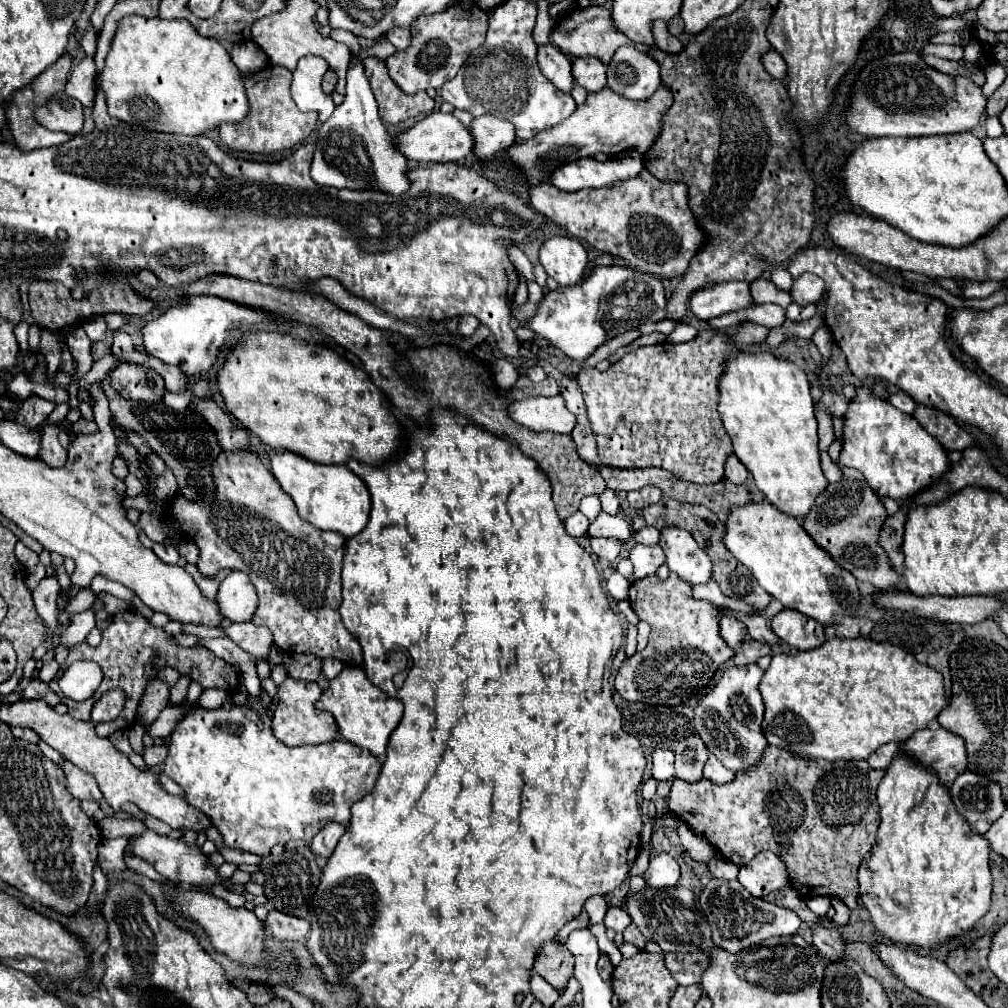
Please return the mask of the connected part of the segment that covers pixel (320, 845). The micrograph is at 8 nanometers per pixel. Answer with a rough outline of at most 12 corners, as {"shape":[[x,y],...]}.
{"shape":[[327,823],[311,841],[317,855],[329,857],[345,833],[339,823]]}

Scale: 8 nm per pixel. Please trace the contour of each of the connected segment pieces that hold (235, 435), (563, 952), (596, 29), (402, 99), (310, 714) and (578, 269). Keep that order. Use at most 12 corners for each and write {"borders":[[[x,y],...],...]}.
{"borders":[[[215,401],[193,409],[219,433],[225,451],[251,449],[247,431]],[[545,941],[533,971],[563,989],[573,975],[573,955],[565,943]],[[603,5],[575,7],[551,39],[565,55],[609,63],[623,45],[649,51],[611,27]],[[379,59],[363,63],[383,123],[421,119],[435,101],[413,95],[387,75]],[[317,683],[277,687],[273,735],[285,745],[337,739],[335,719],[315,707]],[[571,237],[539,249],[549,277],[567,287],[581,279],[587,251]]]}

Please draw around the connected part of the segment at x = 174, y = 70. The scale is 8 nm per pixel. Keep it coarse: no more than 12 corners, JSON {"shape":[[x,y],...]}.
{"shape":[[123,17],[111,117],[203,135],[251,111],[225,47],[191,23]]}

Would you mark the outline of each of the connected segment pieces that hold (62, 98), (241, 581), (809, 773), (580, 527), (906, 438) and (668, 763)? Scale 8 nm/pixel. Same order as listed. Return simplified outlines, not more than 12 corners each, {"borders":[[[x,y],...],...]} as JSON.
{"borders":[[[59,93],[35,119],[51,131],[77,135],[83,105]],[[229,571],[219,585],[221,615],[251,621],[257,593],[249,575]],[[767,747],[669,811],[741,867],[855,911],[883,769]],[[579,511],[565,521],[571,537],[581,537],[589,527],[587,517]],[[849,403],[841,465],[907,505],[951,461],[915,417]],[[653,751],[653,777],[657,781],[675,779],[673,751]]]}

